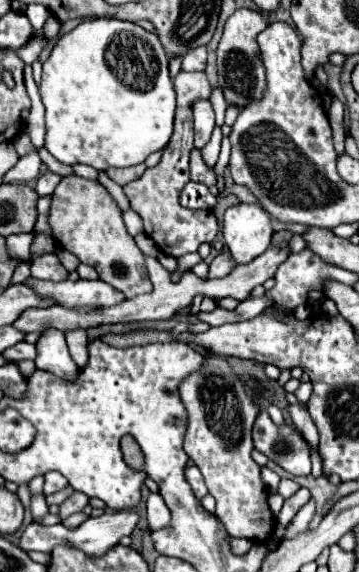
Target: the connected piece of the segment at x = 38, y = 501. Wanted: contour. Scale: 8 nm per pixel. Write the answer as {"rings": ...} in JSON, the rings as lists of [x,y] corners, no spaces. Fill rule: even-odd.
{"rings":[[[43,495],[31,497],[31,513],[33,513],[33,519],[41,519],[47,515],[47,503],[45,503]]]}

